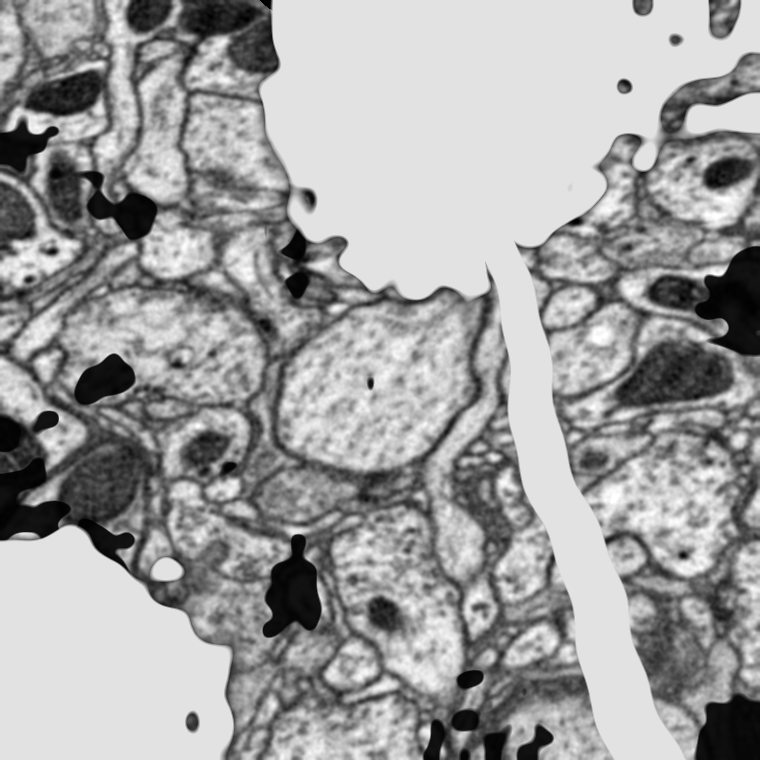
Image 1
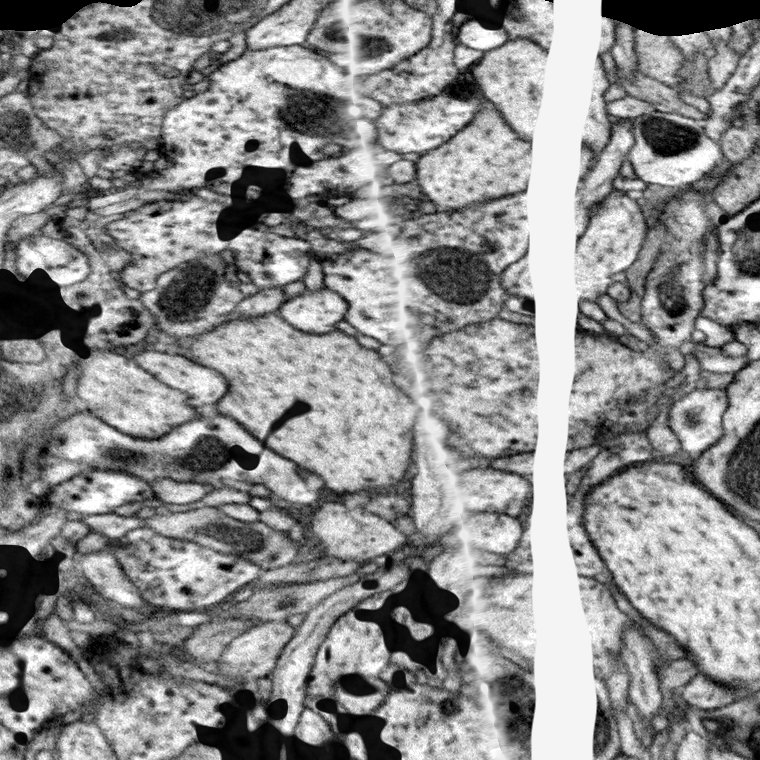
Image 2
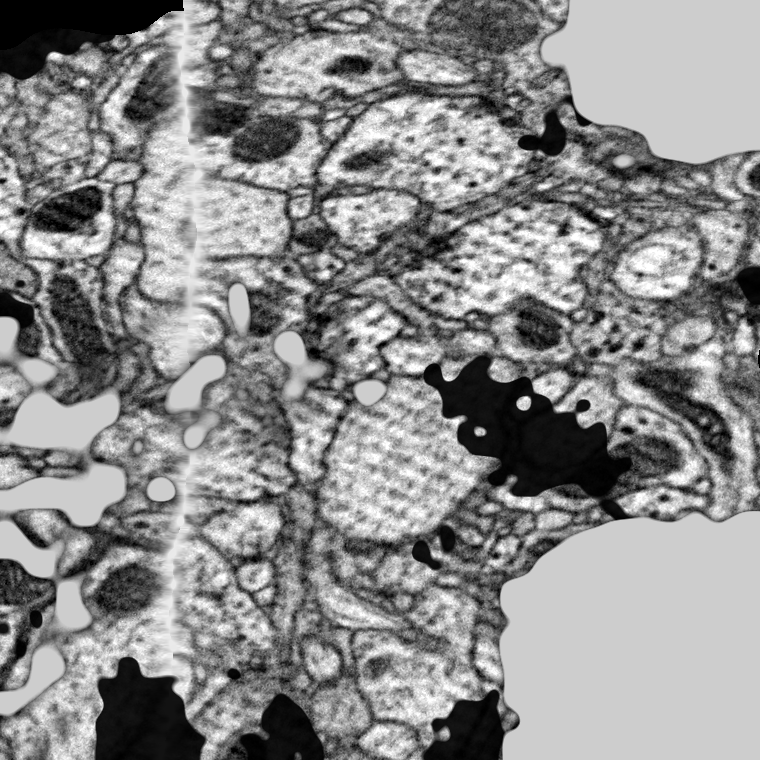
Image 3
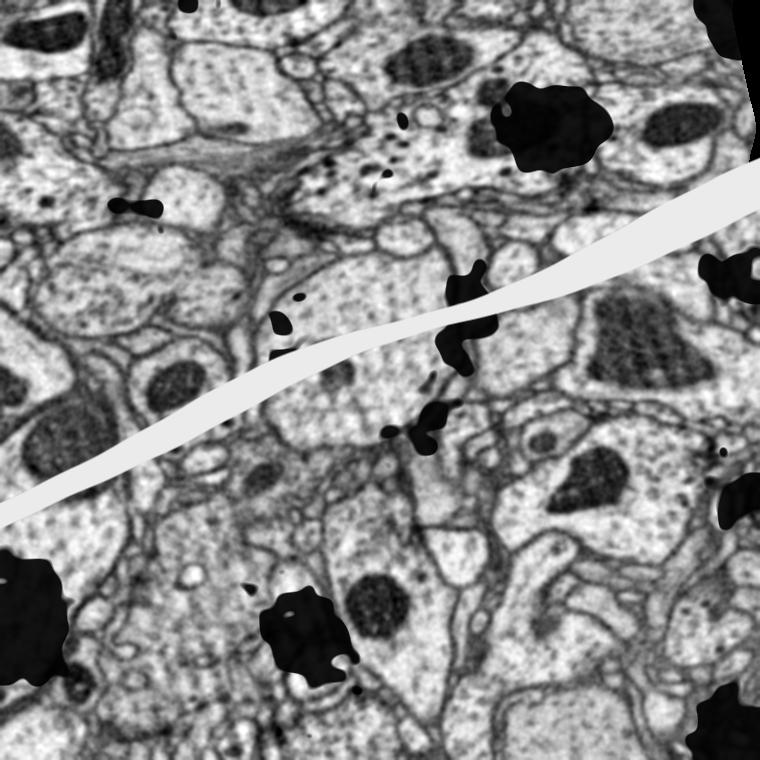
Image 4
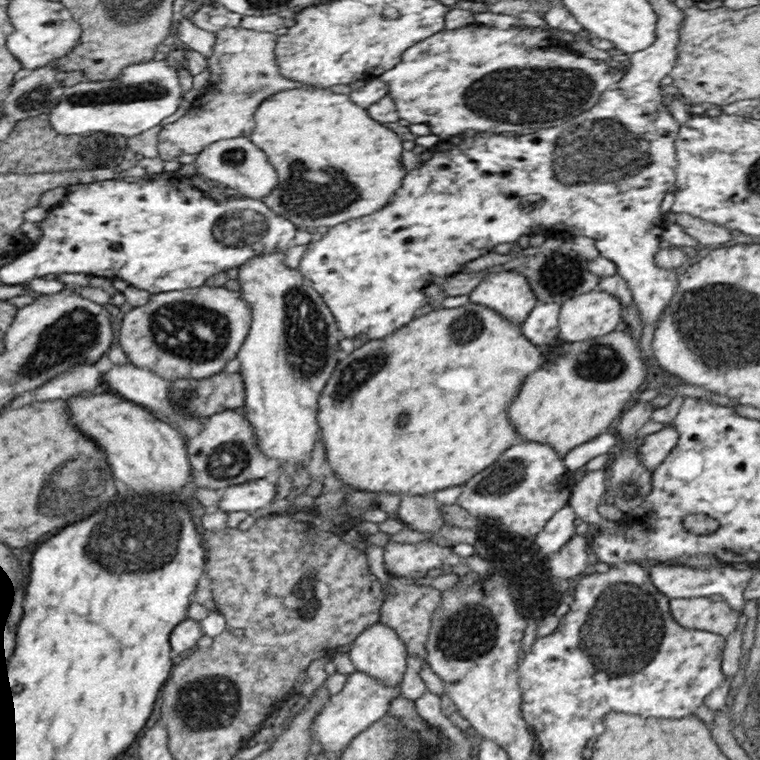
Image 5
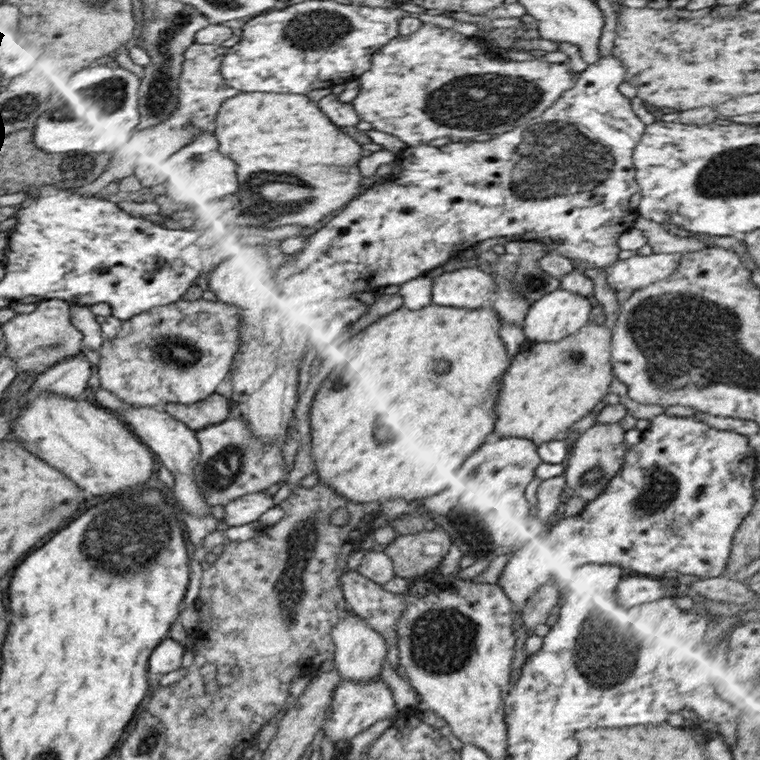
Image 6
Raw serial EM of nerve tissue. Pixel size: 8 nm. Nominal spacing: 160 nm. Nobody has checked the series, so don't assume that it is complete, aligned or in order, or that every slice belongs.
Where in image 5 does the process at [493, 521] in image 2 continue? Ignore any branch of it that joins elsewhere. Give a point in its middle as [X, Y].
[251, 497]

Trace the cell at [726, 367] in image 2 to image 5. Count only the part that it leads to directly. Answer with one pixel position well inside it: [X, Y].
[62, 330]

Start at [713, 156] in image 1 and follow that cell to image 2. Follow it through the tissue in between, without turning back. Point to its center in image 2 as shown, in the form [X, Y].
[47, 264]

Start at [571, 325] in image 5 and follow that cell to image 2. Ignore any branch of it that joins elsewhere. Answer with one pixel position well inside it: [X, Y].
[203, 384]

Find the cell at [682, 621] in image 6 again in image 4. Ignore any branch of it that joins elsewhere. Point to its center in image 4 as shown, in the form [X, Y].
[588, 597]

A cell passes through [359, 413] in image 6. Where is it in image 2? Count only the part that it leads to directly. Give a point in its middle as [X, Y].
[327, 404]

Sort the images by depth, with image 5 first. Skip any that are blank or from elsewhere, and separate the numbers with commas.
5, 6, 4, 1, 3, 2

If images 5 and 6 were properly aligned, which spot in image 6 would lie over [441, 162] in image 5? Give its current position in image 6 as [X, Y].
[399, 168]

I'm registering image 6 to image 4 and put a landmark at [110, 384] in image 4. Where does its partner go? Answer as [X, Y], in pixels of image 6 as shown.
[183, 453]

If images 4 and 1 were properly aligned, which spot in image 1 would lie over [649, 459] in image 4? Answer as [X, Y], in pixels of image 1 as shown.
[695, 467]

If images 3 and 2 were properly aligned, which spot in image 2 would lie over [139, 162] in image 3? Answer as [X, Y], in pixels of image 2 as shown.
[603, 96]

